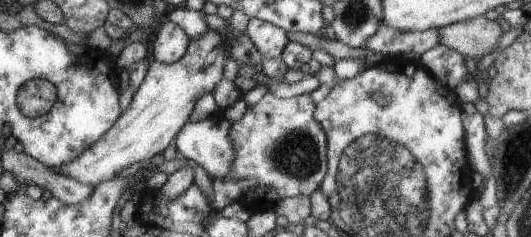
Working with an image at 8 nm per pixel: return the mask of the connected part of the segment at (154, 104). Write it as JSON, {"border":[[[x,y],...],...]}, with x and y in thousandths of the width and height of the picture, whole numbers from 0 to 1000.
{"border":[[[431,97],[414,131],[394,118],[388,143],[369,148],[356,169],[350,219],[331,262],[313,270],[282,253],[271,329],[220,511],[141,671],[102,705],[104,730],[179,789],[217,747],[241,696],[307,641],[350,523],[367,430],[380,401],[399,392],[407,350],[427,325],[420,266],[431,245],[429,211],[443,173],[433,165],[429,135]]]}

